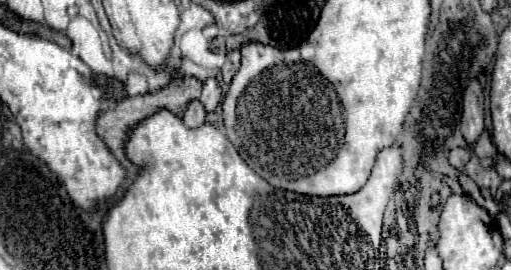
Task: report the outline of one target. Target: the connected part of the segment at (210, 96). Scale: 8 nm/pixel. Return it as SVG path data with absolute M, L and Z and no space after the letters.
M209 78L203 82L203 94L199 98L199 102L205 106L207 112L213 112L217 108L217 104L221 104L223 100L223 92L219 88L219 82L215 78Z

